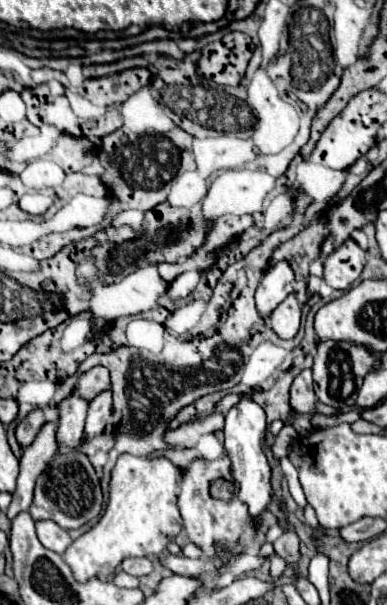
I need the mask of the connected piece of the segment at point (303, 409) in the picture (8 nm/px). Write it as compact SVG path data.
M304 369L292 383L290 389L290 405L298 415L314 415L316 409L316 395L314 395L314 385L312 385L312 371Z

